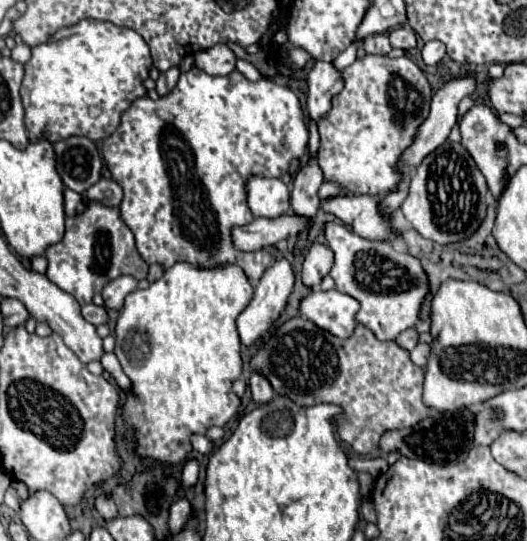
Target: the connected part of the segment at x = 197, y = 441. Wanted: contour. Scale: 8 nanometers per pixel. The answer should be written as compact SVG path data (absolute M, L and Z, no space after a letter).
M193 434L193 436L191 436L191 444L193 444L193 448L195 448L197 452L201 452L201 454L209 454L209 452L211 452L211 440L205 438L205 436L201 436L201 434Z

